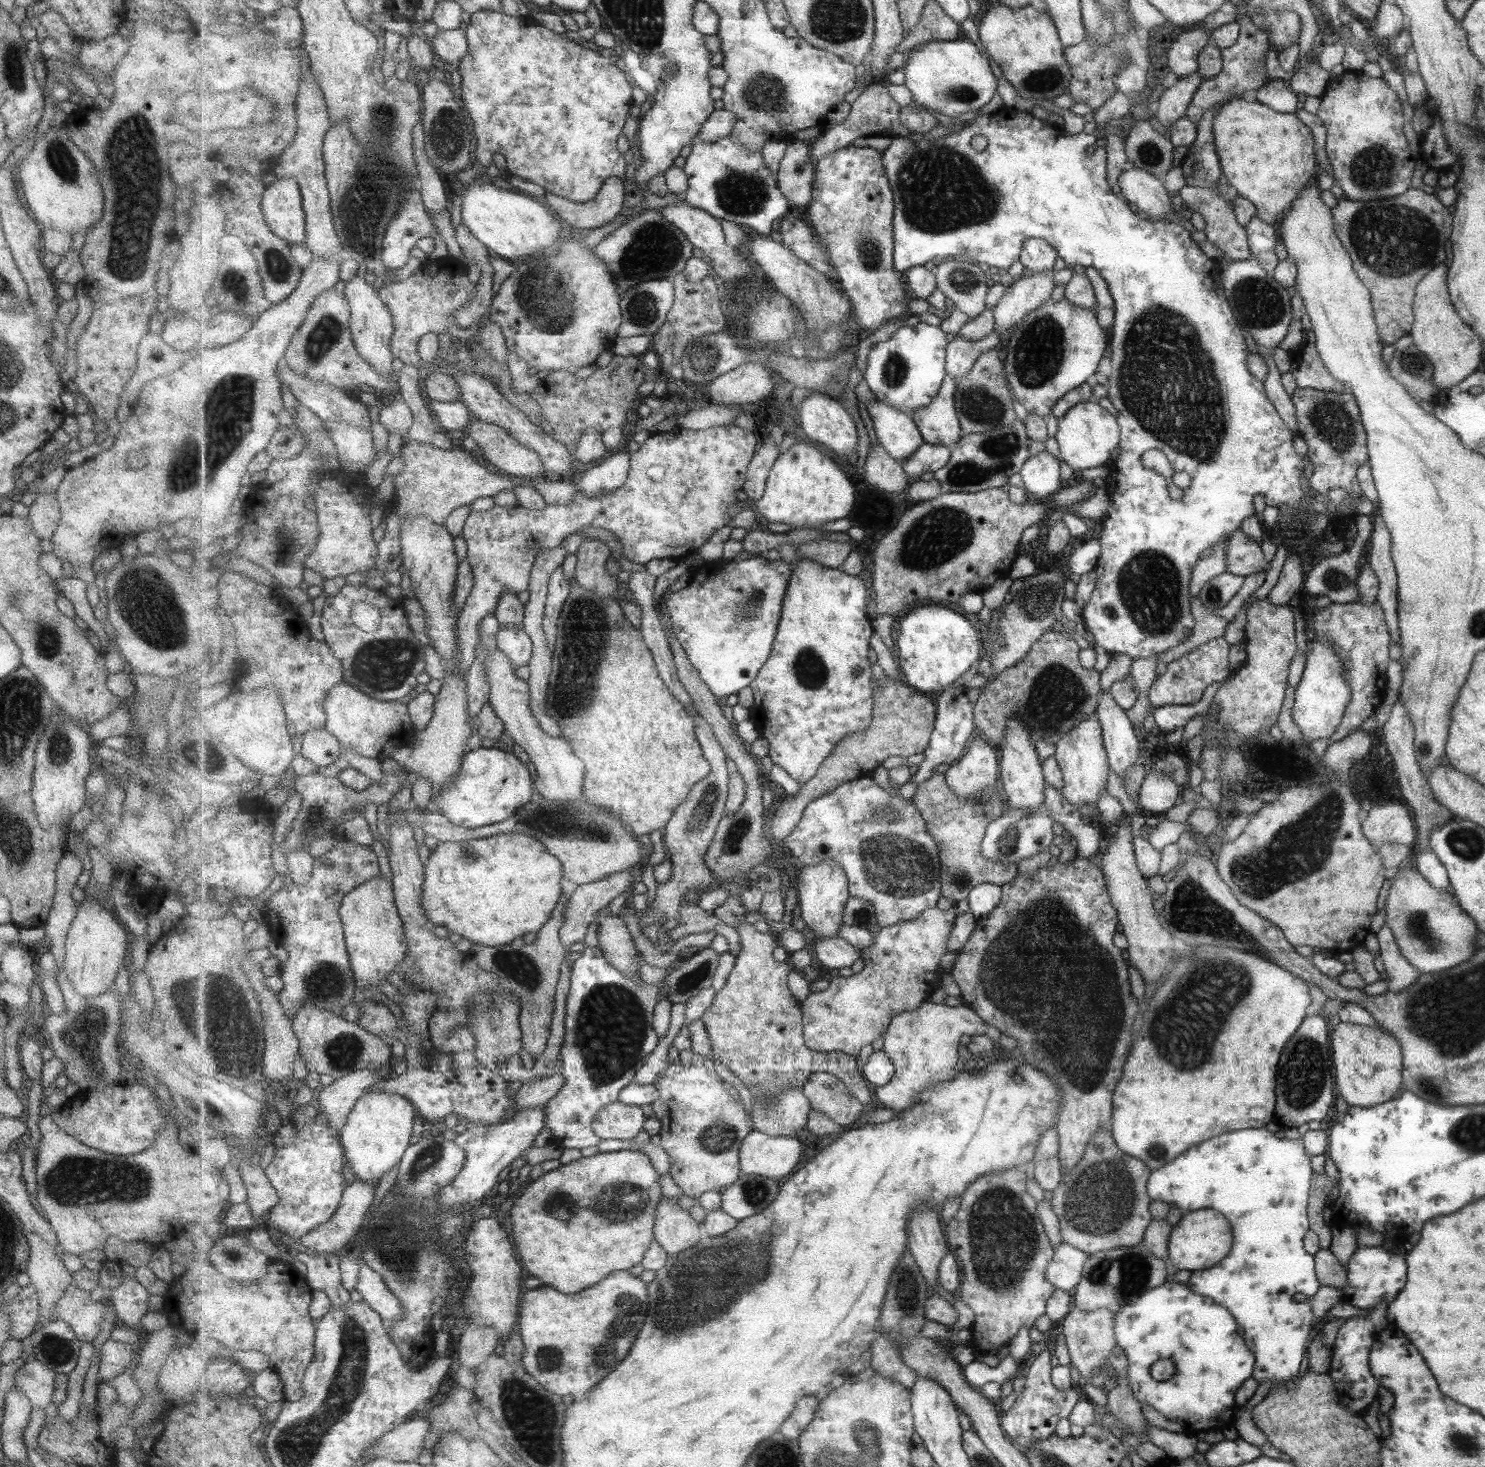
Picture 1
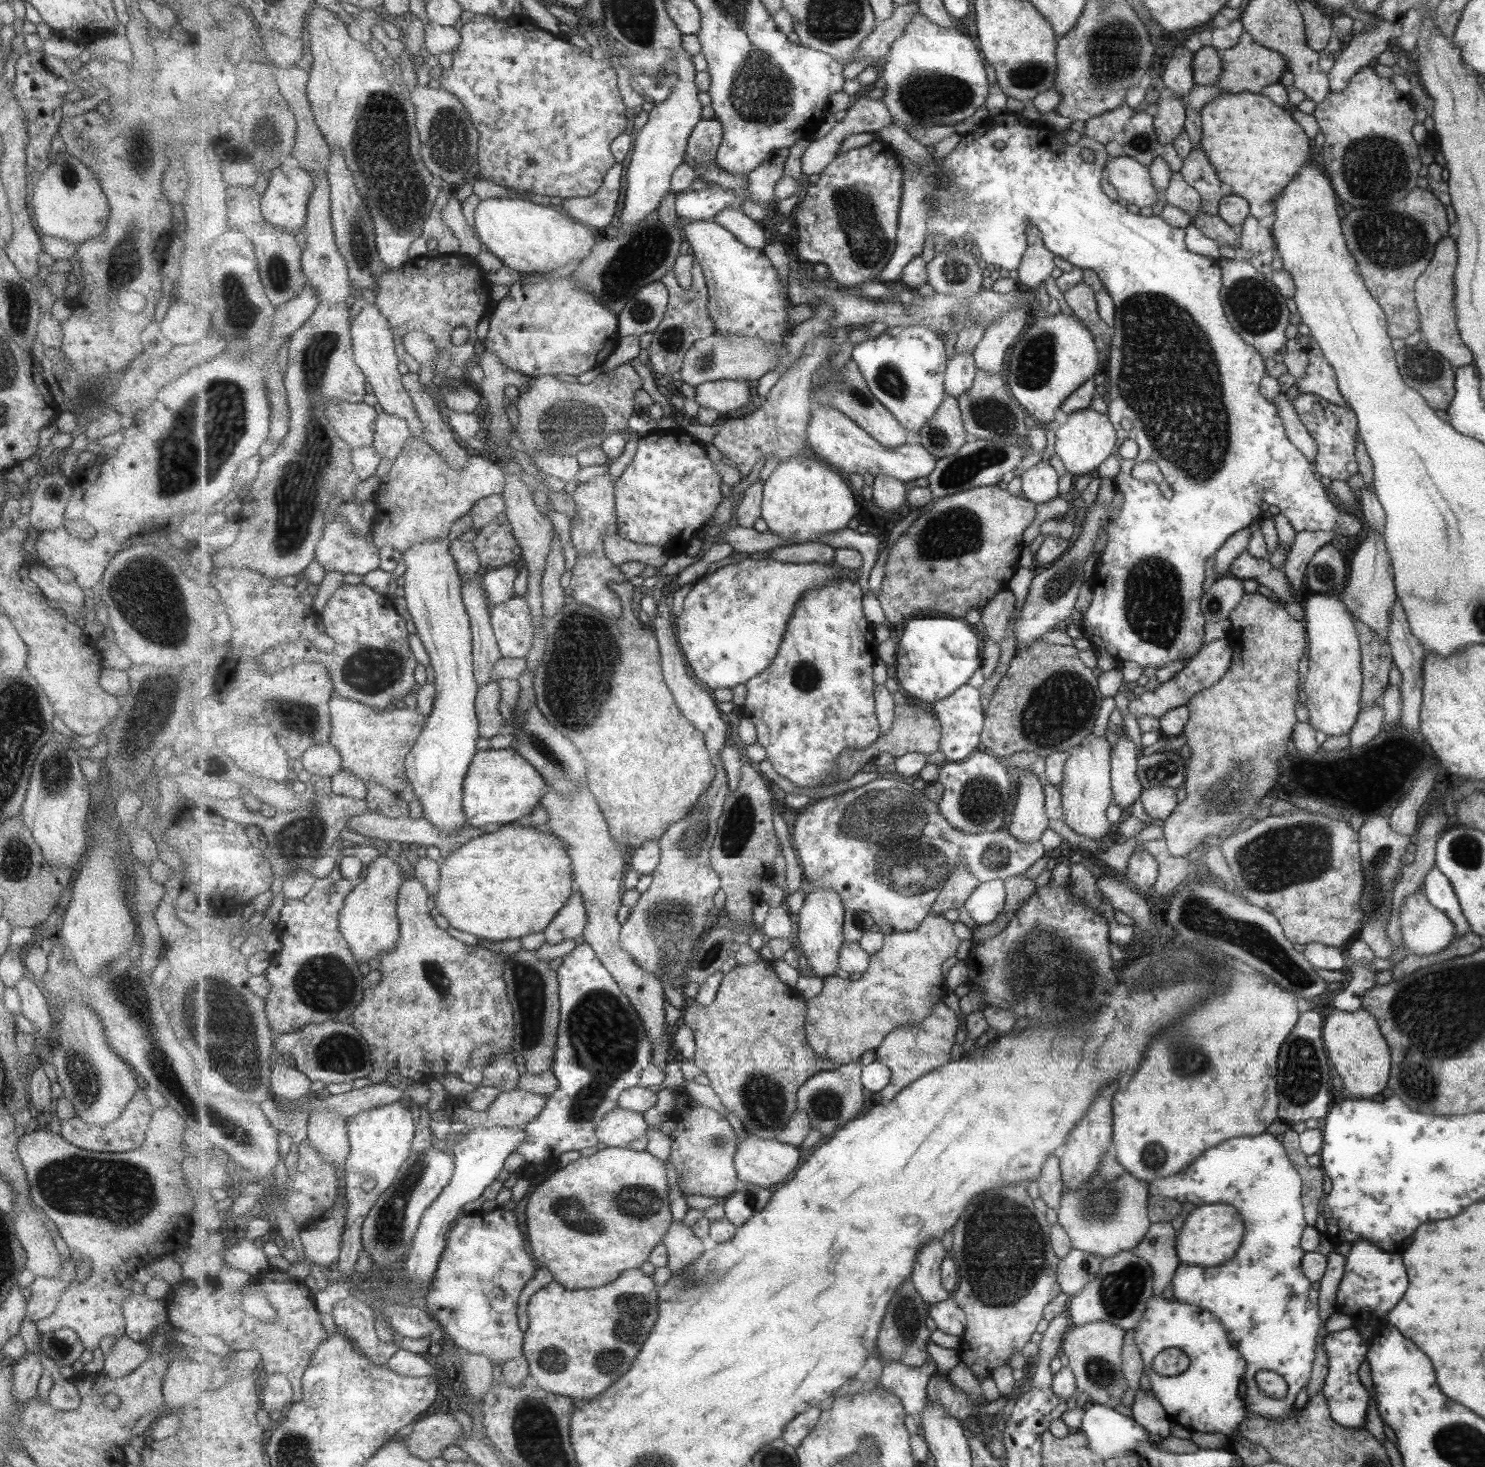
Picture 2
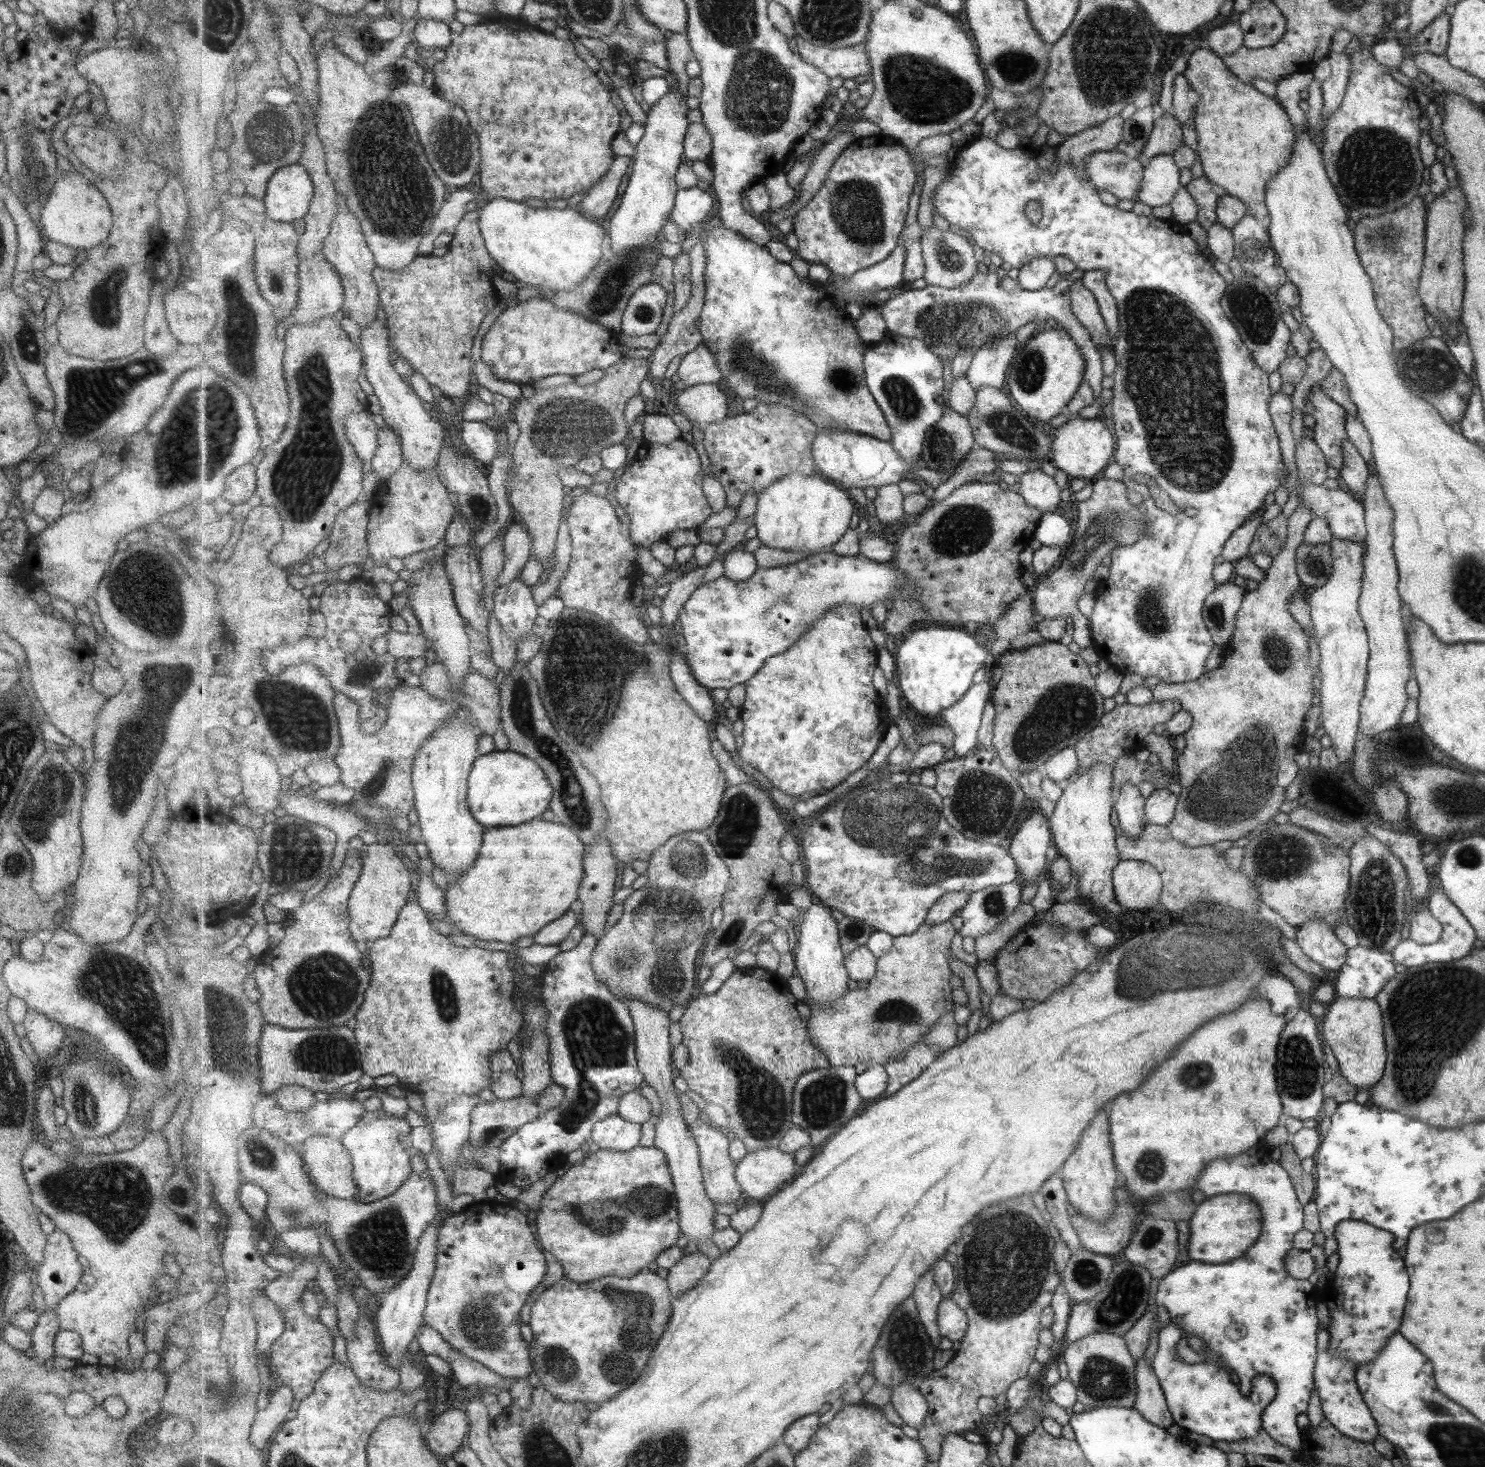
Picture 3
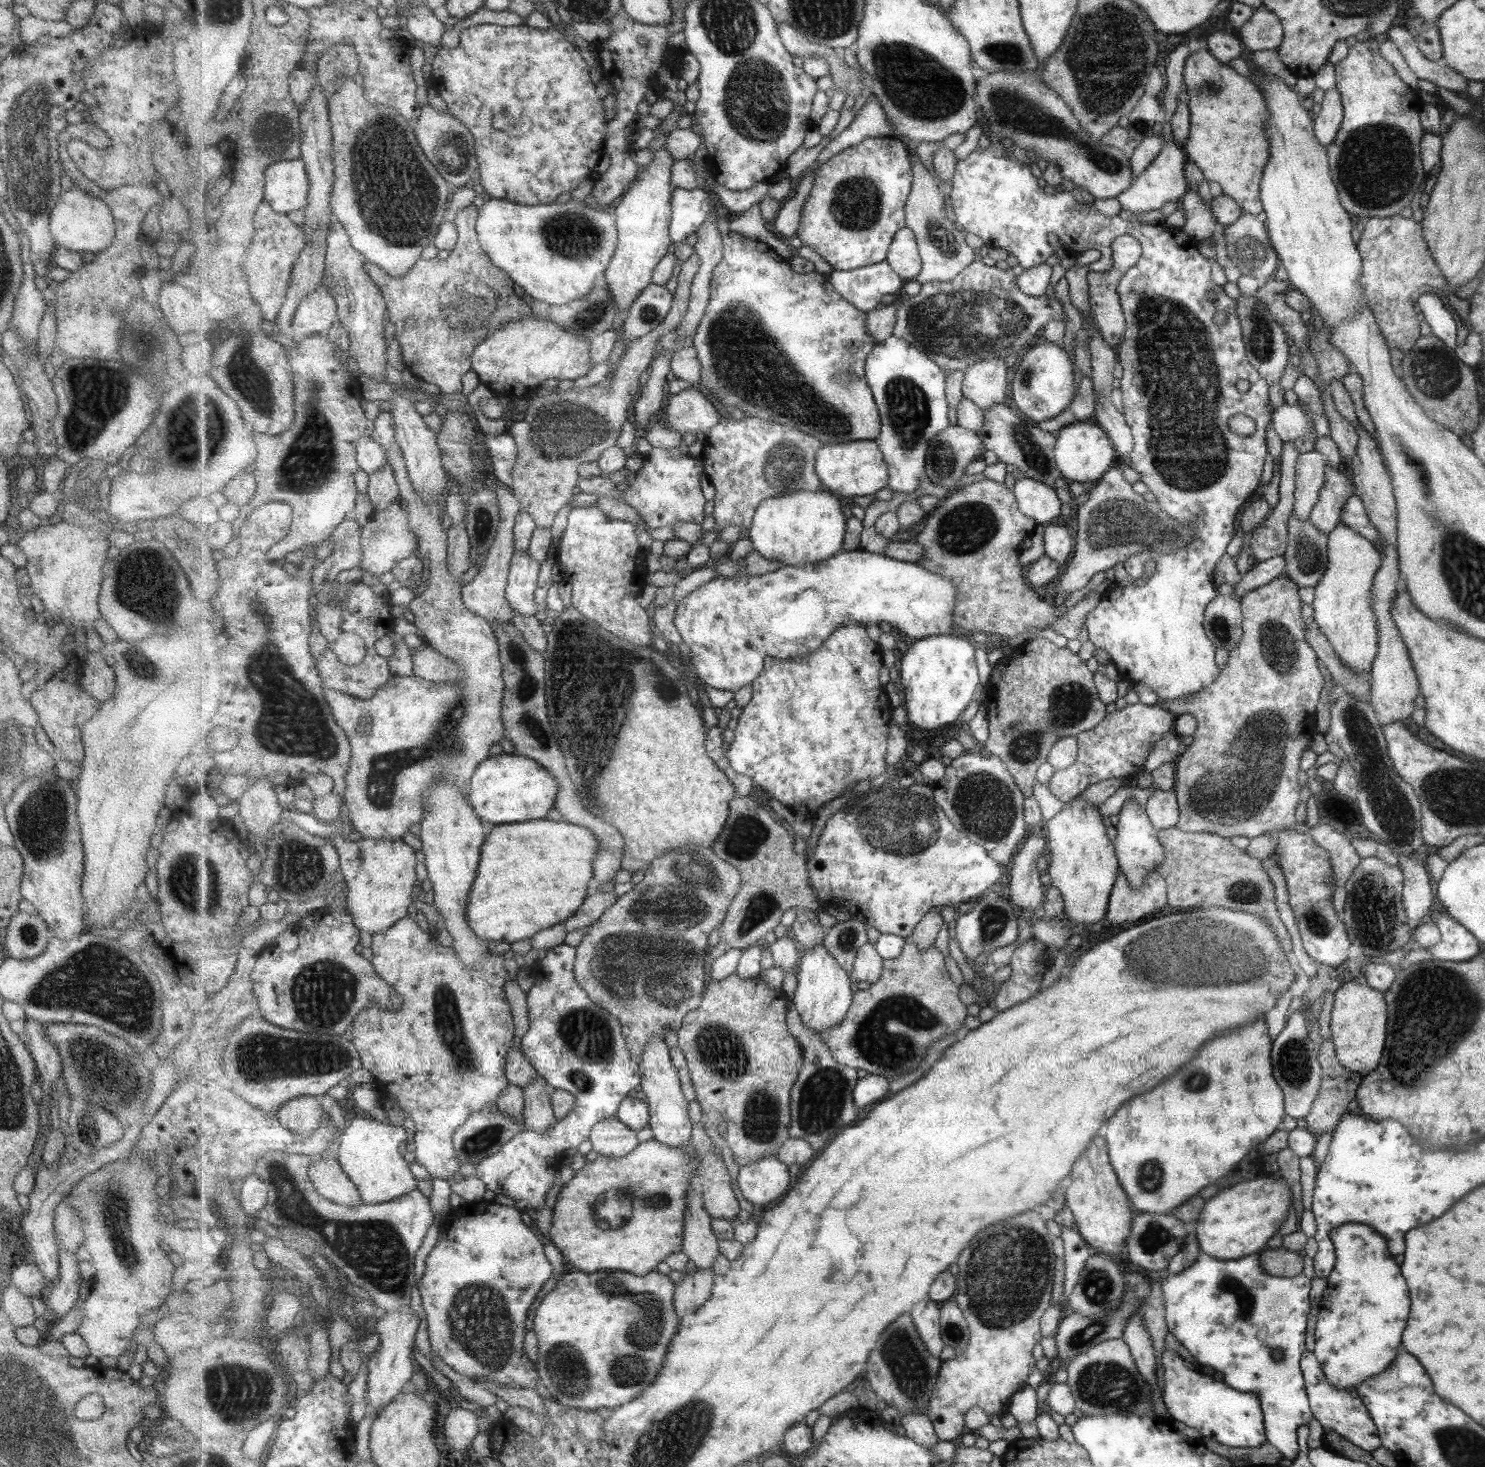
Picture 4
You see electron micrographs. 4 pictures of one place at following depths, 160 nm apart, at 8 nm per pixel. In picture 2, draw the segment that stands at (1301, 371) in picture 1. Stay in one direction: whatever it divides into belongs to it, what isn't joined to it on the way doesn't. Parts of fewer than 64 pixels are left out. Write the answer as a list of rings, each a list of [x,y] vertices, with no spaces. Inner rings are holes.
[[[1313,339],[1307,349],[1308,365],[1304,377],[1296,384],[1299,393],[1320,395],[1337,406],[1346,406],[1336,383],[1336,373],[1329,366],[1323,351]]]

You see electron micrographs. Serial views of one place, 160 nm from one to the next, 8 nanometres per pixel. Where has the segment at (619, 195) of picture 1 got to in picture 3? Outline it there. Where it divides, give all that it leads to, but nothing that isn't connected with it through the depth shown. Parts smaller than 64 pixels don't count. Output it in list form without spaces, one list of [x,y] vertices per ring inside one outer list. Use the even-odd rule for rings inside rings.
[[[616,156],[608,173],[589,189],[587,195],[578,204],[579,211],[599,220],[607,216],[619,196],[619,188],[632,163],[632,157]]]

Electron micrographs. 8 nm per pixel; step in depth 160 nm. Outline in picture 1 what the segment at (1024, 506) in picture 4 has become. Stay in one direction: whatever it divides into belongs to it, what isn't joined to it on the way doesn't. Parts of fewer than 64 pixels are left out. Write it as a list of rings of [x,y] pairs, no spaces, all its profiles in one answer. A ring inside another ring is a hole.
[[[1045,451],[1027,458],[1018,470],[1018,476],[1025,491],[1035,499],[1040,500],[1061,489],[1058,460]]]

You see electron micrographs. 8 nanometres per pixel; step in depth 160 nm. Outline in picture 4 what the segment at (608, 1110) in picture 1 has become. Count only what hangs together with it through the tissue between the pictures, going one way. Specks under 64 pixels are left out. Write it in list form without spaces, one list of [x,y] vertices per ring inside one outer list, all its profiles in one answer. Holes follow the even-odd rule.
[[[618,1118],[598,1122],[592,1128],[589,1140],[596,1153],[615,1158],[631,1154],[640,1145],[637,1131]]]

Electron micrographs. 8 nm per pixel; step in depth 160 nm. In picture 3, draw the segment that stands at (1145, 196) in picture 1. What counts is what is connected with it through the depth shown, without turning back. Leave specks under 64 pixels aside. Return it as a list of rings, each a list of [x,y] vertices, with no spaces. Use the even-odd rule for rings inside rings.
[[[1116,149],[1093,151],[1084,159],[1088,182],[1098,191],[1105,191],[1118,200],[1131,200],[1139,193],[1144,166]]]

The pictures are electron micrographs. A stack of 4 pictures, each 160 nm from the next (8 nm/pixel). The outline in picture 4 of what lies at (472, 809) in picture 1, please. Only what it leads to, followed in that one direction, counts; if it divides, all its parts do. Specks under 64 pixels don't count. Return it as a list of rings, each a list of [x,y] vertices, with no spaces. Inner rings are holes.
[[[501,753],[488,758],[477,768],[469,786],[469,801],[483,821],[496,825],[511,825],[545,819],[556,808],[560,782],[536,760],[512,753]]]

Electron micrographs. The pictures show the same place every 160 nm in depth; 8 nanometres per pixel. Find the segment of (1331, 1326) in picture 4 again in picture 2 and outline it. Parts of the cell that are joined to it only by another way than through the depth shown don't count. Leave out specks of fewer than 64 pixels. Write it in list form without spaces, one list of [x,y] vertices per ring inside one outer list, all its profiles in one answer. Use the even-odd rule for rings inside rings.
[[[1357,1239],[1350,1243],[1345,1257],[1341,1280],[1335,1297],[1335,1312],[1348,1316],[1353,1324],[1372,1326],[1374,1330],[1385,1323],[1385,1315],[1405,1294],[1407,1276],[1399,1254],[1387,1254],[1367,1239]]]

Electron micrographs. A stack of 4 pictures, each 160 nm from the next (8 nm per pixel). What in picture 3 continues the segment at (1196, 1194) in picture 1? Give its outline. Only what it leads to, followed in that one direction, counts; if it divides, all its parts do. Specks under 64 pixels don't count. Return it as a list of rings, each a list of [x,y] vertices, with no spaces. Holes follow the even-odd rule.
[[[1257,1146],[1235,1158],[1211,1162],[1187,1191],[1194,1190],[1201,1190],[1205,1198],[1229,1193],[1251,1197],[1260,1207],[1261,1238],[1243,1257],[1229,1264],[1203,1264],[1191,1260],[1178,1264],[1155,1280],[1152,1289],[1154,1304],[1164,1306],[1170,1322],[1175,1322],[1186,1336],[1193,1334],[1205,1338],[1205,1356],[1188,1345],[1187,1337],[1177,1343],[1176,1358],[1180,1361],[1222,1361],[1237,1374],[1241,1394],[1245,1396],[1251,1392],[1252,1380],[1260,1374],[1274,1382],[1274,1397],[1261,1412],[1263,1429],[1281,1446],[1299,1451],[1303,1431],[1295,1425],[1295,1418],[1305,1414],[1314,1390],[1312,1378],[1316,1362],[1316,1330],[1319,1329],[1315,1300],[1309,1300],[1311,1292],[1316,1291],[1314,1285],[1301,1284],[1303,1280],[1294,1279],[1284,1266],[1293,1237],[1303,1228],[1301,1203],[1285,1170]],[[1227,1332],[1239,1334],[1239,1338],[1231,1340]]]

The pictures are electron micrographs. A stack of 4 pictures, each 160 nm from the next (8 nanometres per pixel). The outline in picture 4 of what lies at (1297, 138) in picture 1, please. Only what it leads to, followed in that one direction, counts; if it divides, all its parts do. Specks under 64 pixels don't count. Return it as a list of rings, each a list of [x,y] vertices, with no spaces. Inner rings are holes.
[[[1201,48],[1188,55],[1183,66],[1183,82],[1189,96],[1188,138],[1184,144],[1184,156],[1202,172],[1205,181],[1217,183],[1223,195],[1230,196],[1243,213],[1253,215],[1261,212],[1260,178],[1267,162],[1269,138],[1265,135],[1264,122],[1268,120],[1267,103],[1257,84],[1240,76],[1227,66],[1221,66],[1219,60],[1206,49]]]

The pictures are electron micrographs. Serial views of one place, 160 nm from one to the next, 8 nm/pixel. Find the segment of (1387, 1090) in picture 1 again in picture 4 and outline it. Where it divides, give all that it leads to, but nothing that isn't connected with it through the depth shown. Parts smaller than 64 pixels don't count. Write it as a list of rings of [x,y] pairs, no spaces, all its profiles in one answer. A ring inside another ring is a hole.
[[[1354,979],[1334,993],[1331,1008],[1330,1039],[1335,1044],[1336,1057],[1341,1066],[1362,1076],[1373,1070],[1380,1062],[1387,1030],[1387,1003],[1383,992]]]

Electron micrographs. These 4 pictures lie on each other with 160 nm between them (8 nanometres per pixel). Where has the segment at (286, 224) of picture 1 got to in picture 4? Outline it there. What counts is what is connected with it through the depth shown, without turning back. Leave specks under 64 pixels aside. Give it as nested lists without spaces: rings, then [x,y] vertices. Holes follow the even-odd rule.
[[[301,158],[270,164],[265,173],[265,198],[279,214],[305,209],[308,205],[310,180]]]

